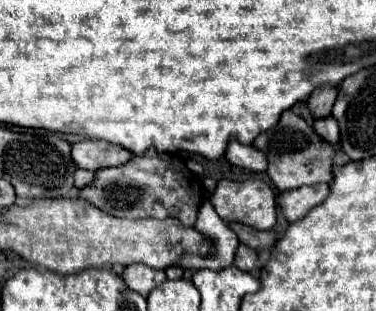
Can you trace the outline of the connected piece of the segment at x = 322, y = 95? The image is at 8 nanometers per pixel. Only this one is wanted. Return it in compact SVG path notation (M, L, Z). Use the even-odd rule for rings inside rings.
M335 87L317 89L307 101L307 109L313 115L313 119L329 117L331 115L331 107L335 103L335 97L337 97L337 89Z

